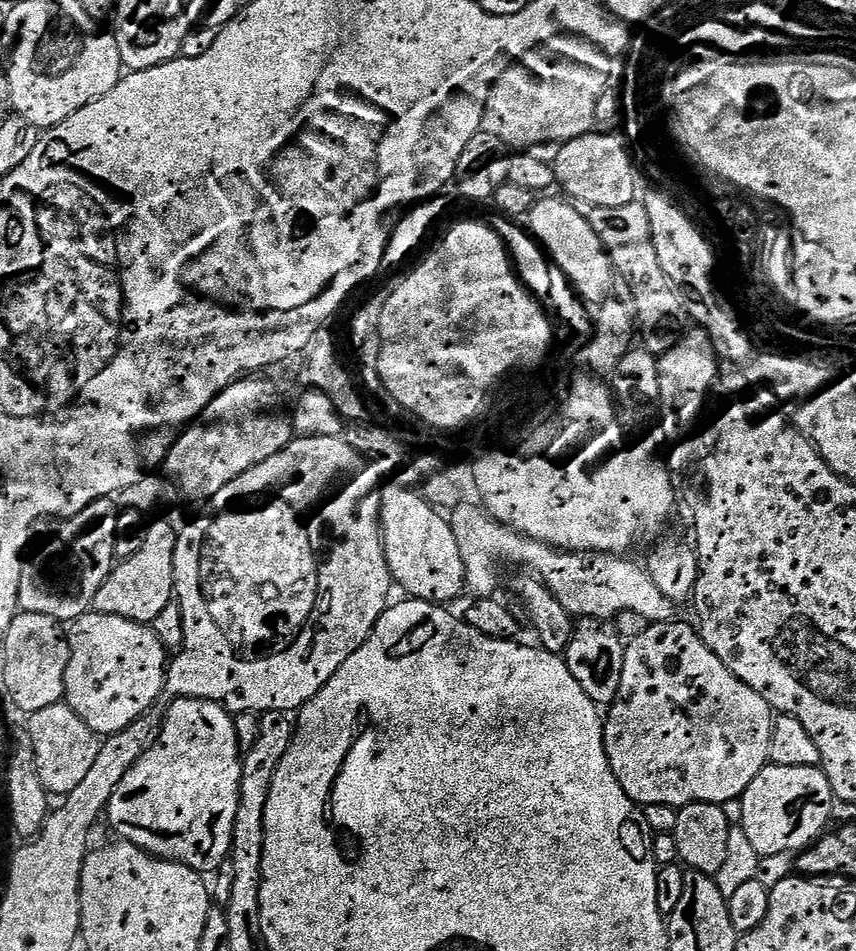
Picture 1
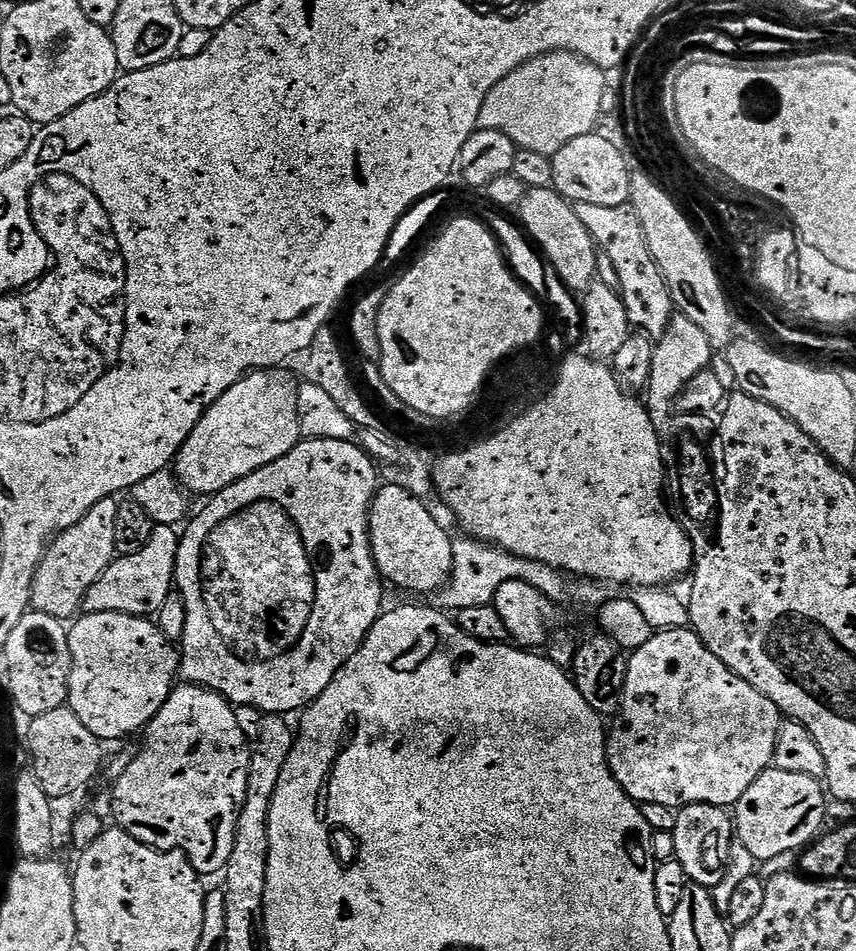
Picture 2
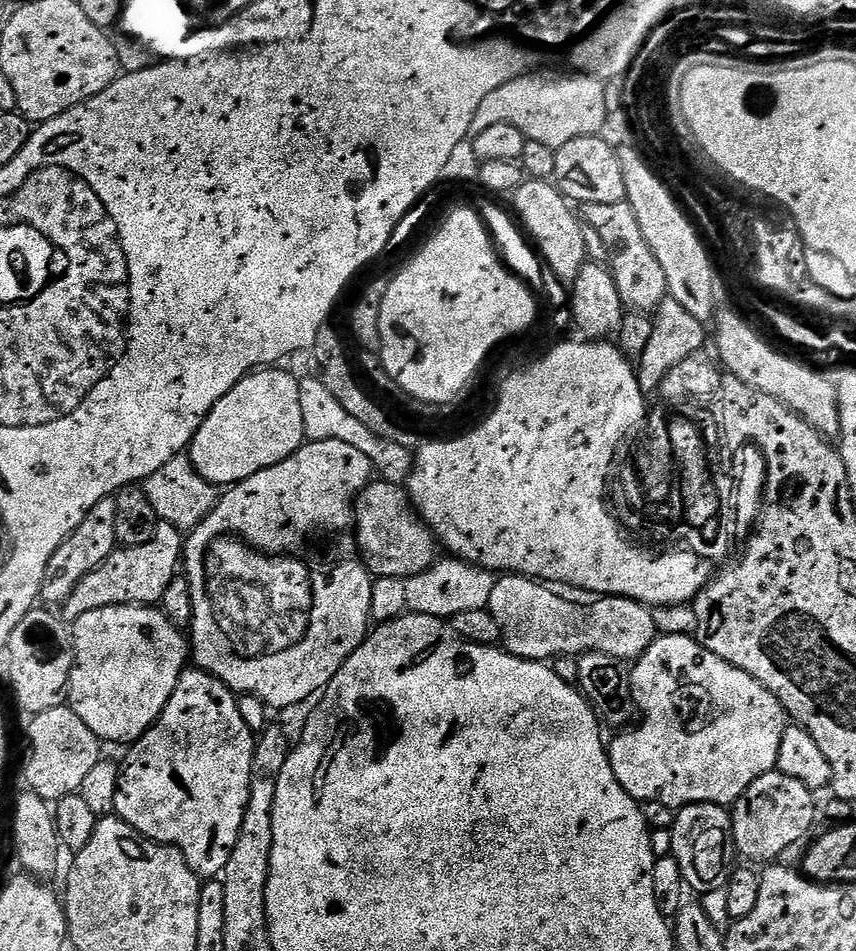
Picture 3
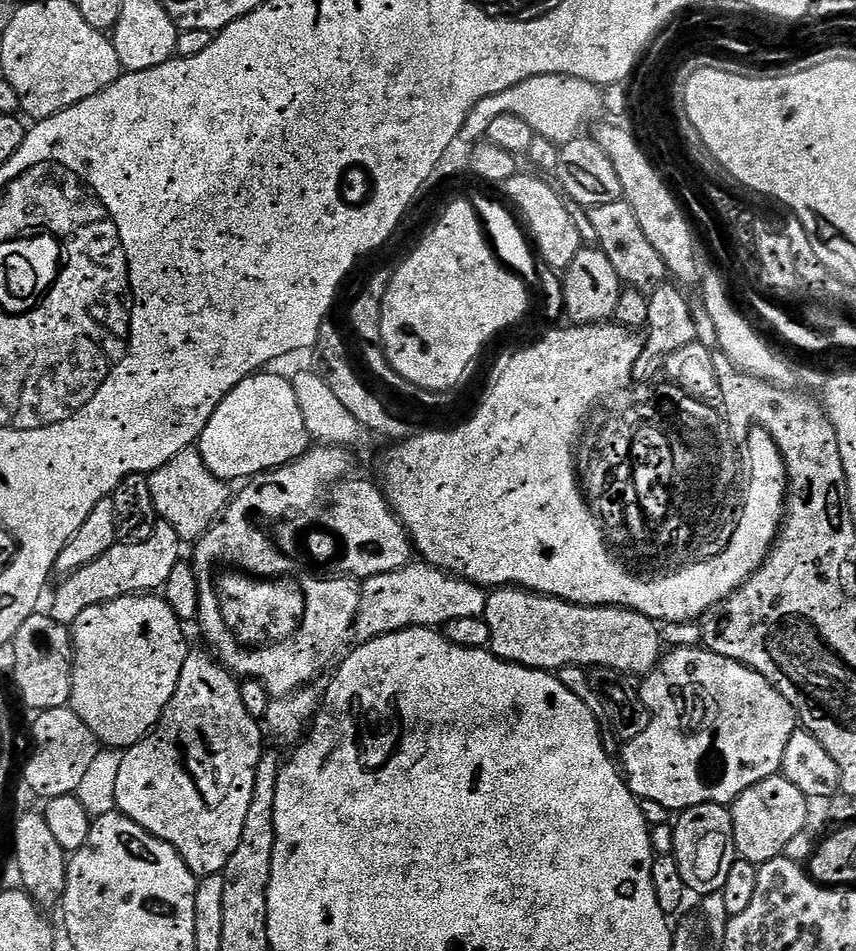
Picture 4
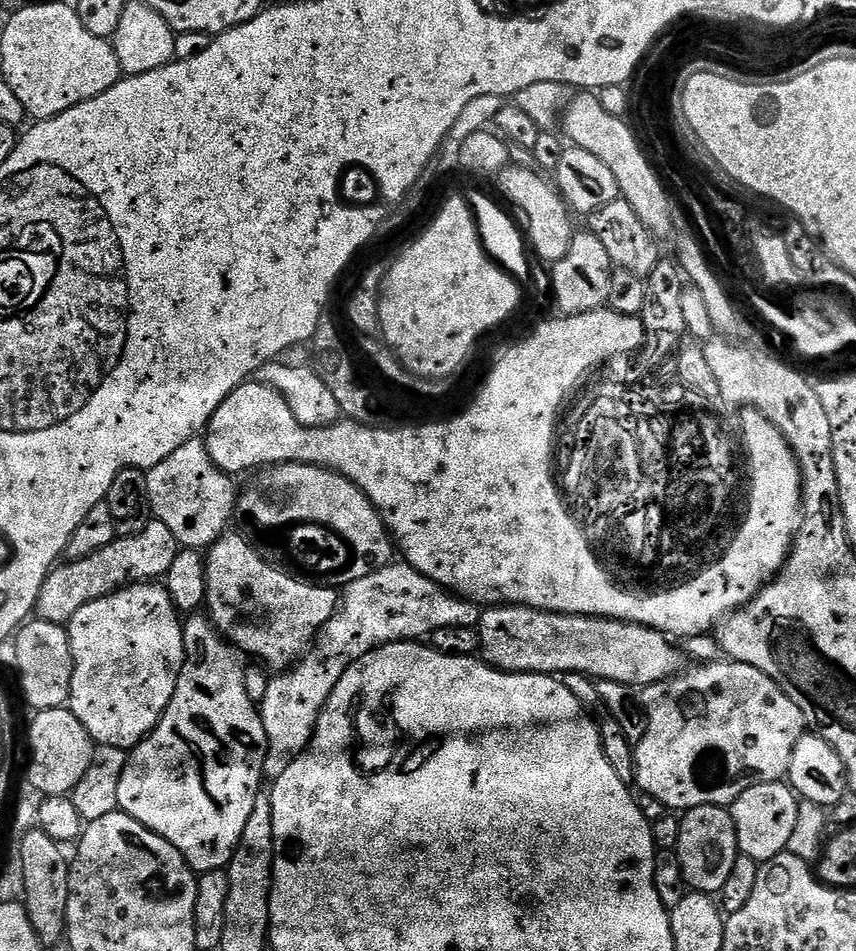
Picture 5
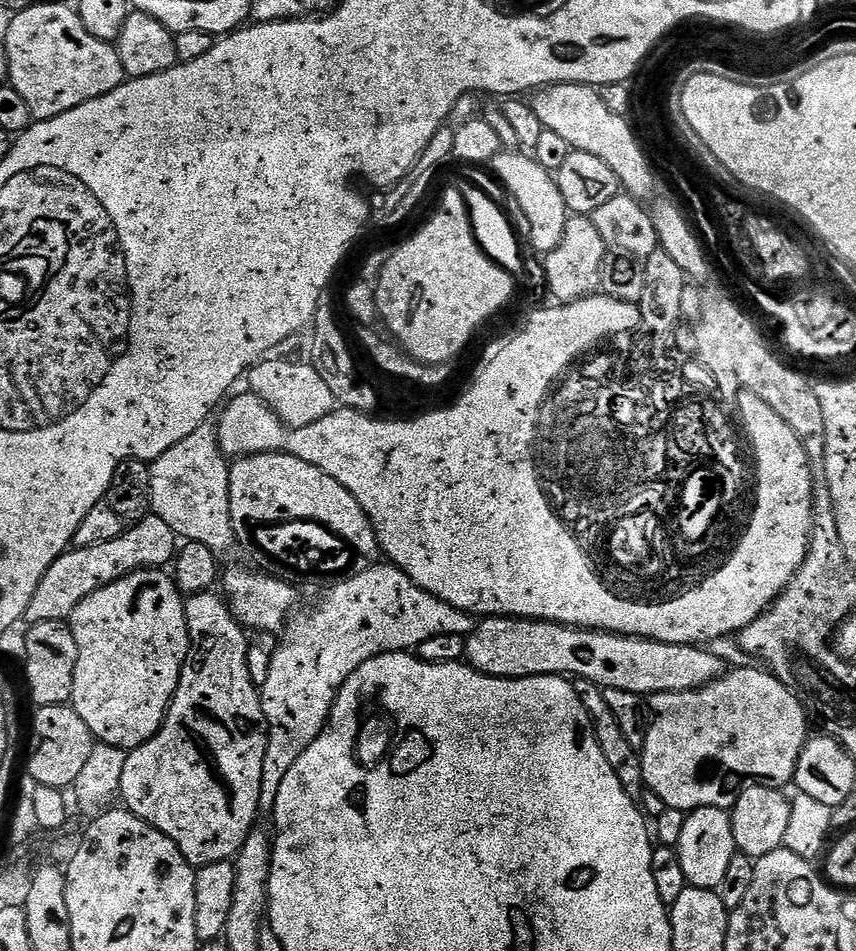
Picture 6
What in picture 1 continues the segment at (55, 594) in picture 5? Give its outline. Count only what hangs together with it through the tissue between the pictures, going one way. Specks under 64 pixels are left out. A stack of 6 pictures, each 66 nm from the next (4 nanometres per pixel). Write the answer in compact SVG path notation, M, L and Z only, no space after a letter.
M160 520L157 524L155 521L148 529L148 537L142 546L142 550L138 550L138 554L134 554L130 558L120 560L116 567L112 569L112 572L106 578L106 582L102 584L102 590L98 592L98 598L94 598L93 609L107 616L126 618L149 626L155 625L158 616L174 600L174 550L176 549L177 535L177 529L172 529L166 521Z

